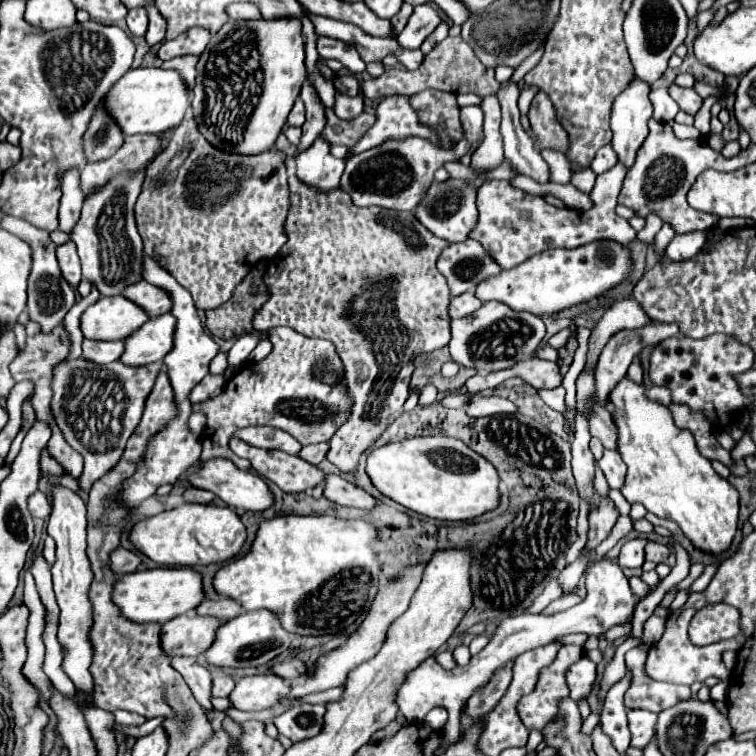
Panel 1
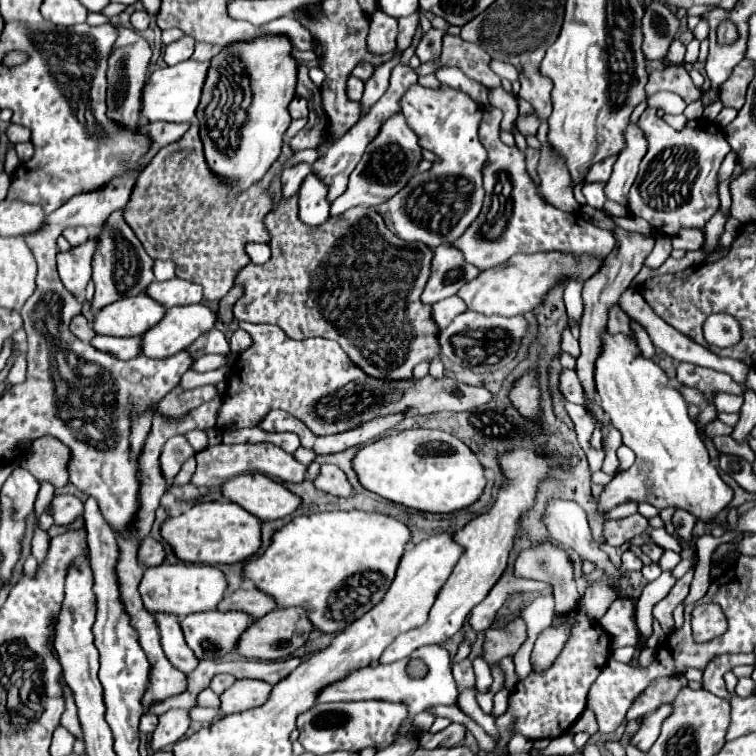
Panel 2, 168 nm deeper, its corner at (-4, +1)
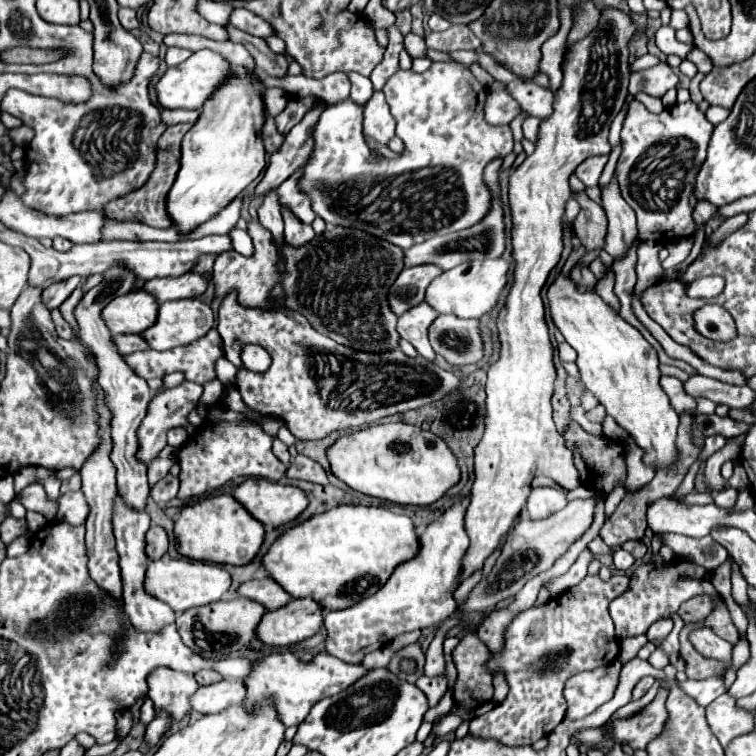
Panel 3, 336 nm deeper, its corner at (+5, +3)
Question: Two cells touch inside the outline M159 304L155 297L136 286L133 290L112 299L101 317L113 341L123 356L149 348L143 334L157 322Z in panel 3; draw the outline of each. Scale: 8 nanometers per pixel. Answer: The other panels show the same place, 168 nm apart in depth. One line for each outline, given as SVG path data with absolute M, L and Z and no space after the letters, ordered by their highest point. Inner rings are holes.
M136 286L133 290L112 299L101 317L113 336L144 334L157 322L159 304L155 297Z
M123 334L113 336L113 341L123 356L138 351L145 351L149 348L148 342L144 339L143 334Z

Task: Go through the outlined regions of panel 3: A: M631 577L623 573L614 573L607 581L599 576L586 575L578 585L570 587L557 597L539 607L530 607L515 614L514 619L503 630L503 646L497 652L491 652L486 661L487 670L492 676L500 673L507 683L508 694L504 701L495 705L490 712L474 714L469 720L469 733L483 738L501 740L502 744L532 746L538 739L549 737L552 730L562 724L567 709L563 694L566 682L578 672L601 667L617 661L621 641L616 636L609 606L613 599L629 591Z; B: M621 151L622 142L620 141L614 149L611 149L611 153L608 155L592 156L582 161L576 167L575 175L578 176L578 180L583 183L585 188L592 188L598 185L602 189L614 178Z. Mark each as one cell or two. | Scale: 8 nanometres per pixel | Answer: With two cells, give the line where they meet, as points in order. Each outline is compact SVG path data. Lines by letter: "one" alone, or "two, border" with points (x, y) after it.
A: one
B: two, border (608, 154), (608, 158), (599, 174), (598, 184)

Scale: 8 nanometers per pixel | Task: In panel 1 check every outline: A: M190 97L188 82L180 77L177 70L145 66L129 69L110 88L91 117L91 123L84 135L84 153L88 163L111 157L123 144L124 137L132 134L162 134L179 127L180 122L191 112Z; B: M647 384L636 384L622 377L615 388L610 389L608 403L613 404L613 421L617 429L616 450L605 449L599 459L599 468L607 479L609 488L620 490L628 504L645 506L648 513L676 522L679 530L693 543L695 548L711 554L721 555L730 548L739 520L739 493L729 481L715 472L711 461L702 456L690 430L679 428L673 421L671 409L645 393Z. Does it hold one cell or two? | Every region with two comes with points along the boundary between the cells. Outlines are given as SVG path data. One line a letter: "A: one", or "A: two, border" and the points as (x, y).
A: two, border (103, 102), (107, 113), (115, 121), (124, 136)
B: two, border (616, 449), (627, 466), (620, 489)

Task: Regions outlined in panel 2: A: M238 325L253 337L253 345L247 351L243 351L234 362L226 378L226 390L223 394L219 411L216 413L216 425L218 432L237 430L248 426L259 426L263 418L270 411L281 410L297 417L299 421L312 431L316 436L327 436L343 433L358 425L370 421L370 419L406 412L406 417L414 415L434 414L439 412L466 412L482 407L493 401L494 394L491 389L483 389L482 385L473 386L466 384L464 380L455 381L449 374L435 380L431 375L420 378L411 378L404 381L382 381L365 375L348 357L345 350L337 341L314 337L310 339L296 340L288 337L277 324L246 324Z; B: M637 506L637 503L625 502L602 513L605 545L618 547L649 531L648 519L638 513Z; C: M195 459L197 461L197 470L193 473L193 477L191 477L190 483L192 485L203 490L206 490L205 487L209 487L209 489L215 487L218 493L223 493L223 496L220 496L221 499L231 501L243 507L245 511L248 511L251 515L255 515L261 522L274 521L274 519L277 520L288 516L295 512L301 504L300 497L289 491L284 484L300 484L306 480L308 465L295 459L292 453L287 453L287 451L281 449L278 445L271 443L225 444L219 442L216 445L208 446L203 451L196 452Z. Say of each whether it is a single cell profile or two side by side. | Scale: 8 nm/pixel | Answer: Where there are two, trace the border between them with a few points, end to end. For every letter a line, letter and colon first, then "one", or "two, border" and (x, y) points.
A: one
B: two, border (637, 513), (635, 512), (626, 517), (605, 522)
C: two, border (283, 484), (267, 474), (248, 471), (236, 474), (225, 480), (218, 490)

